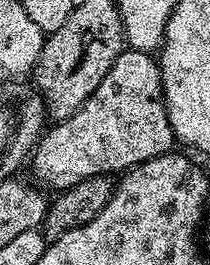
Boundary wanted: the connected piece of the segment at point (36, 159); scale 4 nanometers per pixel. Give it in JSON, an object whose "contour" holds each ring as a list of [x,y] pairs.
{"contour":[[[126,49],[86,102],[68,119],[52,126],[41,134],[30,156],[30,167],[32,163],[37,181],[53,187],[56,193],[90,177],[112,177],[138,163],[169,154],[174,136],[164,108],[159,62],[149,52]]]}

